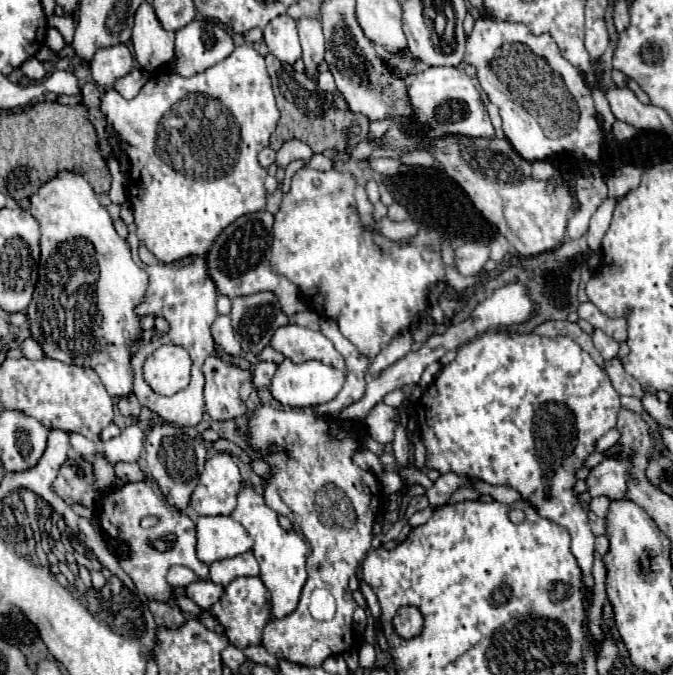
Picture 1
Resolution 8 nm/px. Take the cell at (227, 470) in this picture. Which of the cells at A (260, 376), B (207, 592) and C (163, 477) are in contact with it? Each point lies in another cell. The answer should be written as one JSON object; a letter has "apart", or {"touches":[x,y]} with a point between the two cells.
{"A":"apart","B":"apart","C":{"touches":[197,480]}}

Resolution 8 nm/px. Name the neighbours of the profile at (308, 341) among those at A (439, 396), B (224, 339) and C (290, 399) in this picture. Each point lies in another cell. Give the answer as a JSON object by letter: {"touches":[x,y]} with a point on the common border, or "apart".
{"A":"apart","B":"apart","C":{"touches":[315,359]}}

